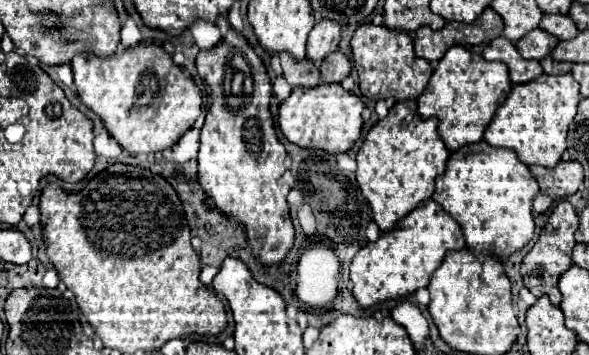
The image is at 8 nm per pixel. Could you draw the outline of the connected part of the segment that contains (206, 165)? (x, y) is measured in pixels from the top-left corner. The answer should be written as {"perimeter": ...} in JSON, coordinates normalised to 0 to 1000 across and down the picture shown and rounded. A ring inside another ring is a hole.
{"perimeter":[[[394,79],[387,101],[377,113],[377,124],[357,141],[343,141],[336,152],[333,192],[340,220],[357,248],[357,293],[336,423],[336,513],[350,558],[363,569],[367,592],[374,592],[387,614],[414,637],[418,676],[428,699],[431,727],[452,755],[472,749],[482,738],[486,715],[499,693],[499,637],[486,569],[492,524],[479,513],[479,496],[486,485],[482,468],[486,423],[469,383],[465,344],[455,310],[462,276],[455,203],[445,169],[435,158],[435,146],[421,130],[421,118]],[[401,146],[407,146],[428,192],[431,259],[424,293],[411,299],[404,315],[394,315],[384,299],[377,231],[380,231],[380,192]]]}

